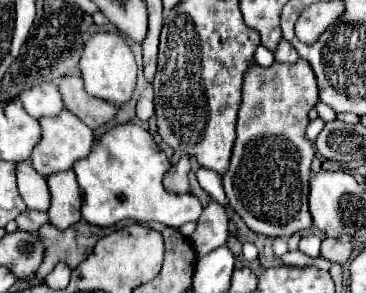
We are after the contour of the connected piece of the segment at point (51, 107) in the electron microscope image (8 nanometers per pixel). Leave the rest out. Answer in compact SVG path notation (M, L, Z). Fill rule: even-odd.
M56 83L38 85L34 89L28 89L20 95L20 101L28 115L42 119L42 117L56 117L64 109L64 101L60 97Z

